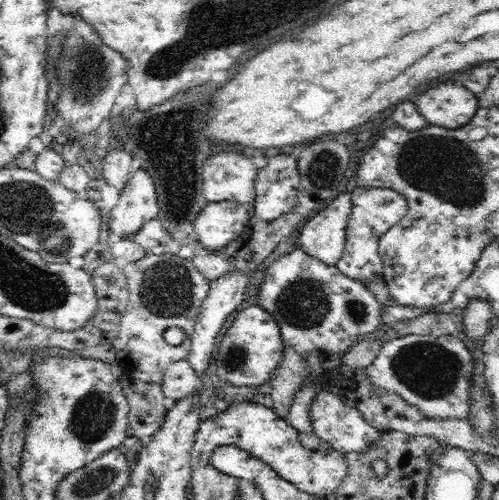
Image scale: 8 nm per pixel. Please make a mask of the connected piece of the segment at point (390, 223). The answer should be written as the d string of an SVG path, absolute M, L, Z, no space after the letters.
M356 188L352 194L352 212L346 230L347 240L336 265L345 276L367 286L375 278L384 276L383 263L378 253L381 234L401 222L409 208L405 195L389 188Z

